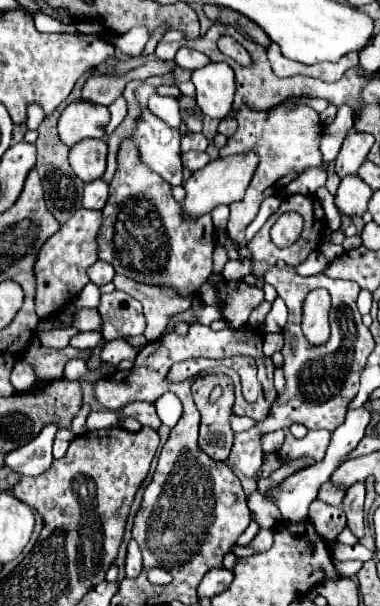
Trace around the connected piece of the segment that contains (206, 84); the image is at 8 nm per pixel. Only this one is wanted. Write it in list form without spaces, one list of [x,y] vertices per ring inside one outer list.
[[[208,63],[206,67],[192,71],[192,83],[196,85],[196,101],[204,115],[212,119],[228,117],[236,93],[230,65]]]

